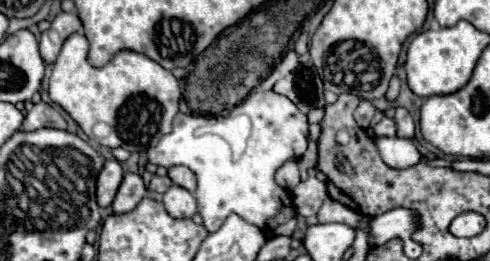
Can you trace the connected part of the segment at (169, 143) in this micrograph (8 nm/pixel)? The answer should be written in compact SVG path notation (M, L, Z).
M254 90L243 103L230 109L225 115L197 115L197 113L179 113L173 121L173 131L159 141L155 149L149 149L149 161L163 167L185 165L197 175L197 205L199 215L207 231L217 231L231 213L237 213L247 223L259 227L265 233L271 233L275 227L287 223L295 217L291 193L275 183L275 171L289 159L297 159L307 149L307 115L301 113L287 97L277 95L275 91Z

